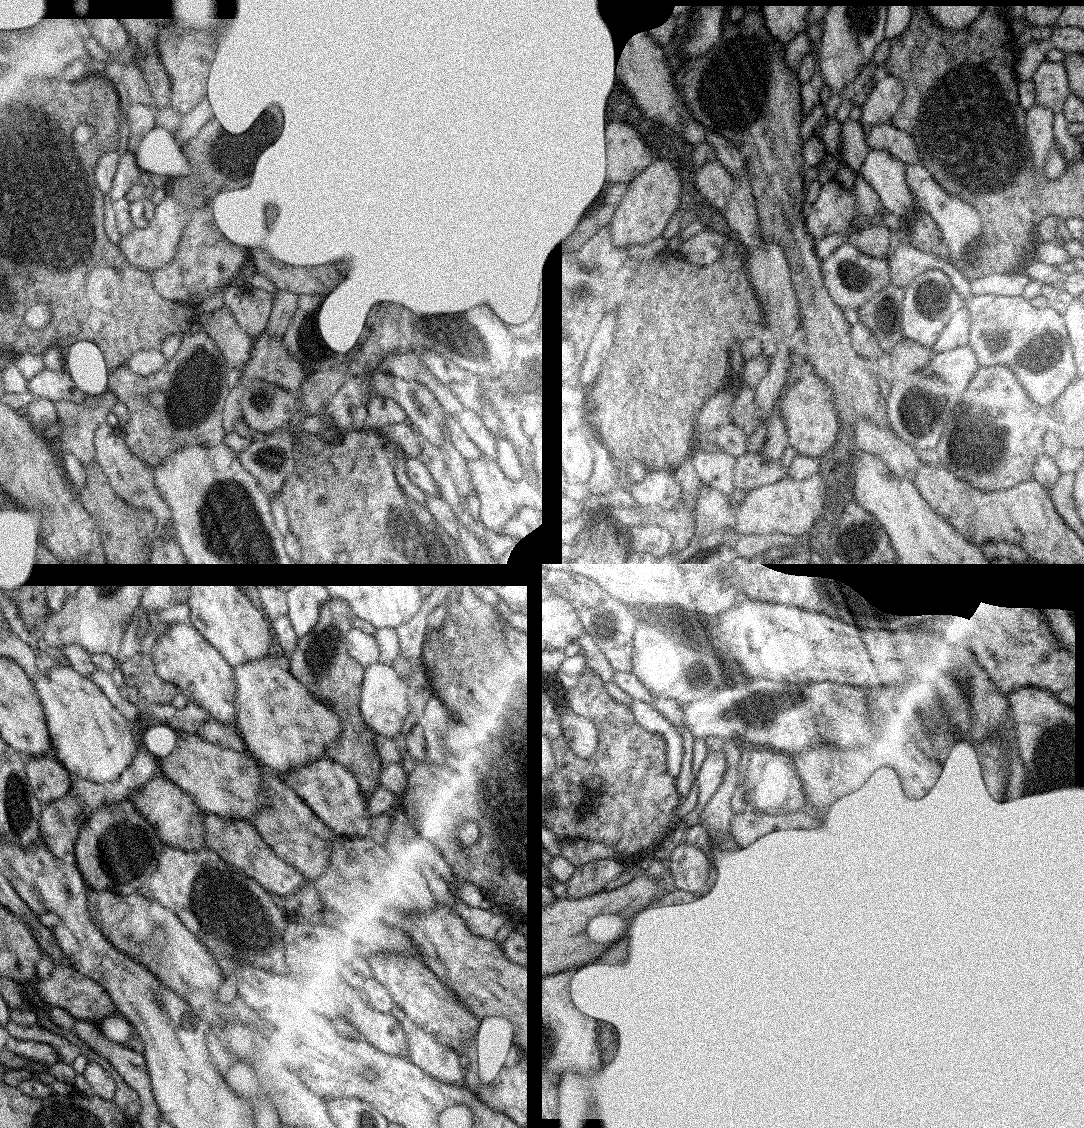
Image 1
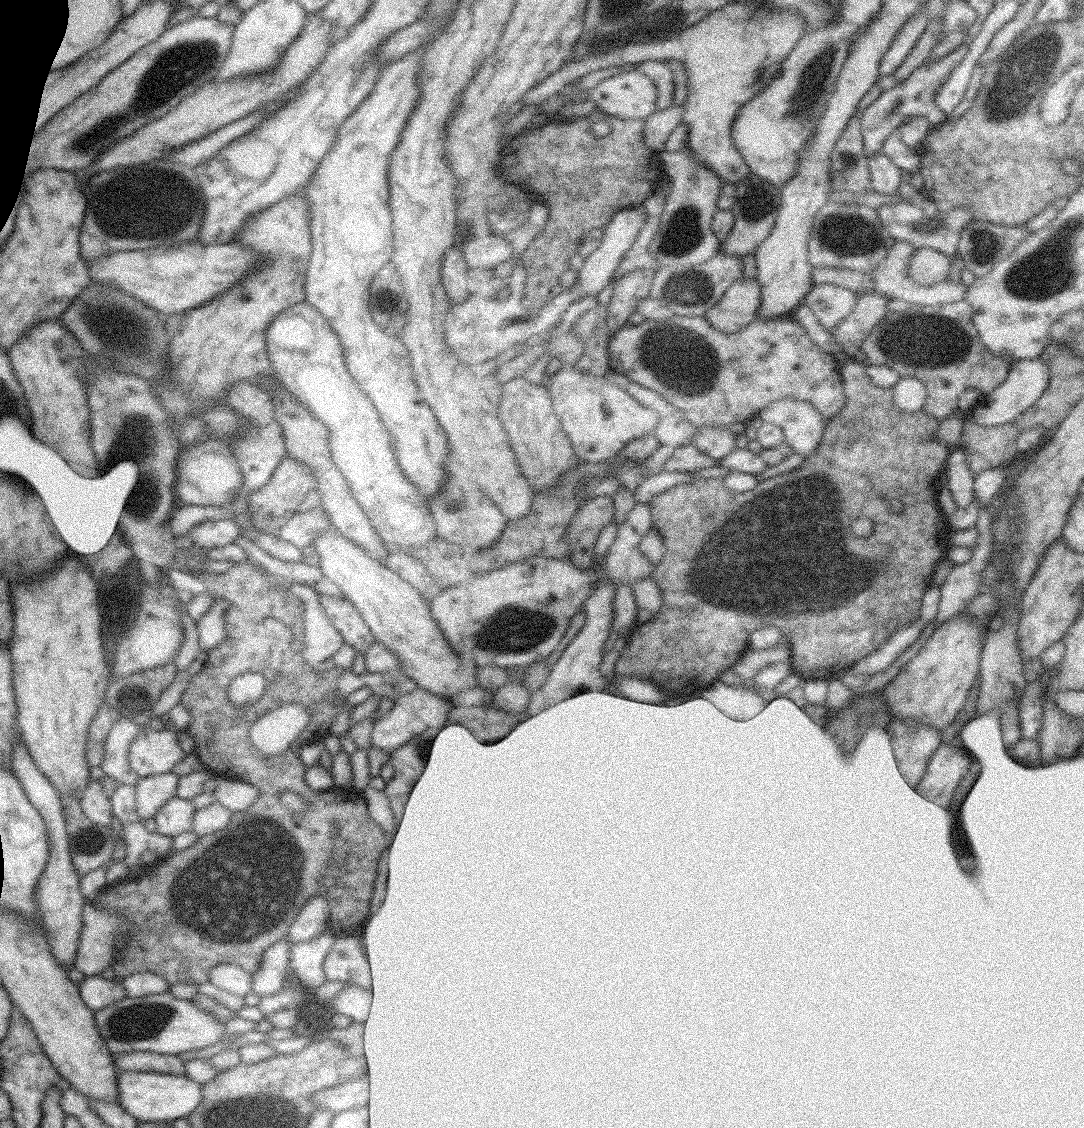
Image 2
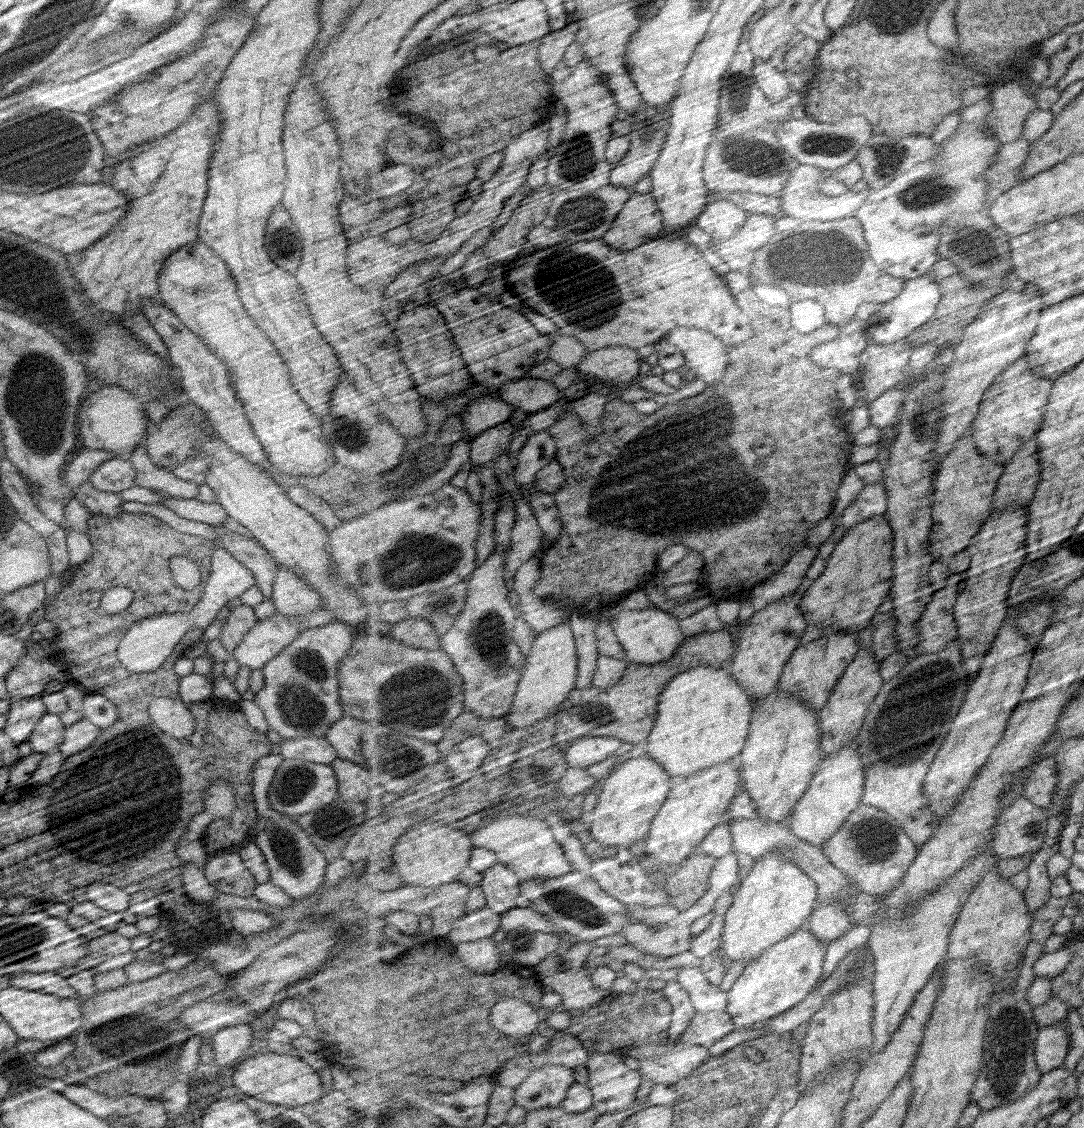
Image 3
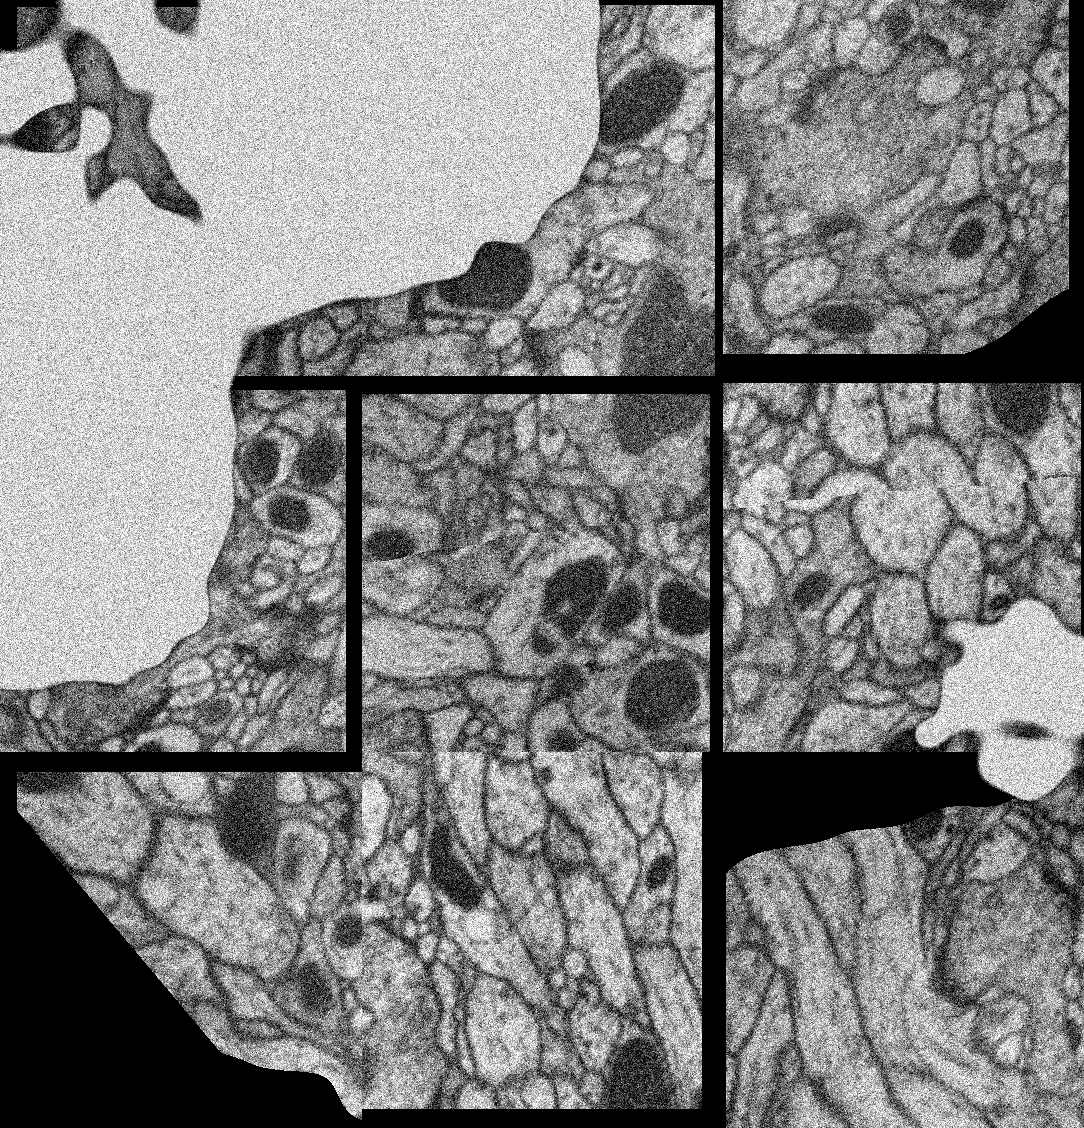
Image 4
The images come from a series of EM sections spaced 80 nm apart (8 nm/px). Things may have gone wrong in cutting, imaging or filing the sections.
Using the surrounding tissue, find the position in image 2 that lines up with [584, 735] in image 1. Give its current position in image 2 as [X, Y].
[246, 691]

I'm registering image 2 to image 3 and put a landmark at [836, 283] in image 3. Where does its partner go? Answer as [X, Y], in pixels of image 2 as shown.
[940, 366]

